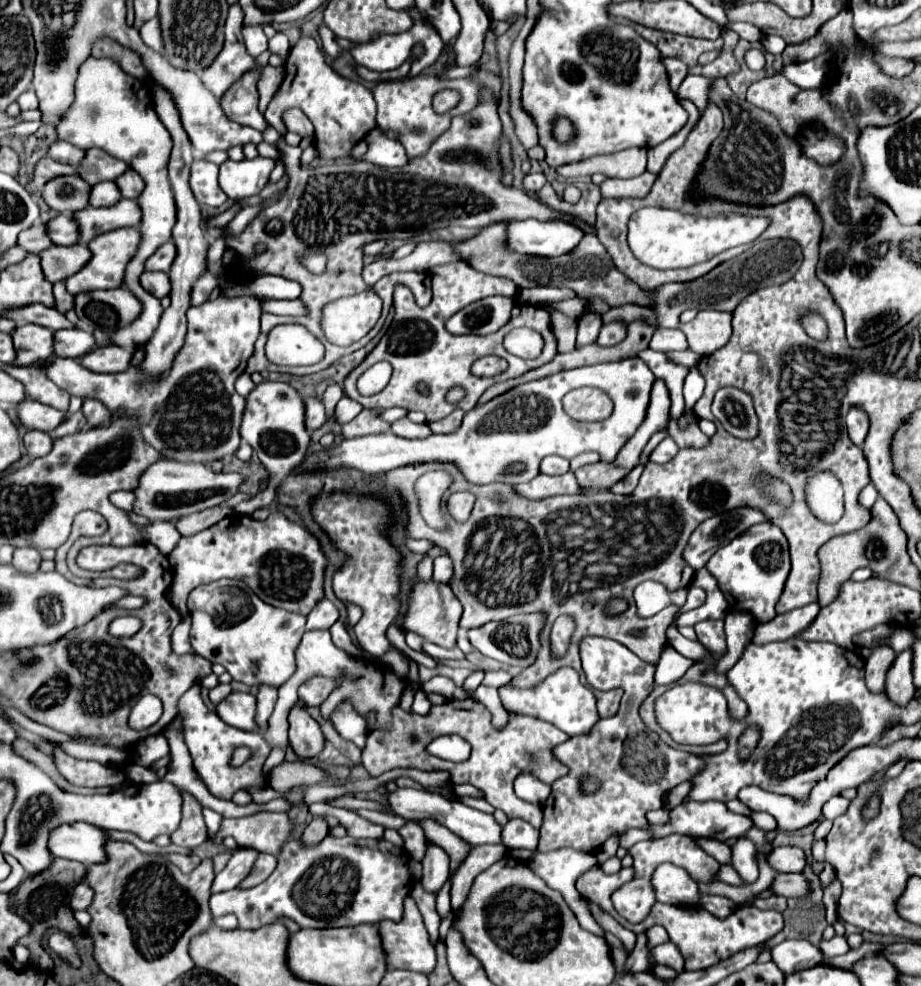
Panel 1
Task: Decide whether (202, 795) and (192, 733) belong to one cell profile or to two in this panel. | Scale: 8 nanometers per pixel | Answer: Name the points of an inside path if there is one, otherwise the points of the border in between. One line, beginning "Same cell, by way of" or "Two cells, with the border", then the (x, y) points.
Two cells, with the border (176, 721), (180, 724), (180, 732), (191, 754), (195, 771), (199, 773), (201, 779), (205, 782), (207, 789), (219, 799), (231, 800)

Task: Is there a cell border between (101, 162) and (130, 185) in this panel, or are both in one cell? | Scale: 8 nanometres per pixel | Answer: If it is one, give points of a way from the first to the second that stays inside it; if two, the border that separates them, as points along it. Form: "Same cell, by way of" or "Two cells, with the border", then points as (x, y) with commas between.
Two cells, with the border (114, 181), (117, 177), (120, 177), (127, 169), (130, 168)

